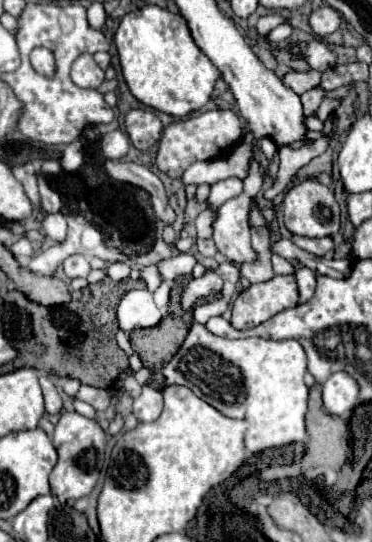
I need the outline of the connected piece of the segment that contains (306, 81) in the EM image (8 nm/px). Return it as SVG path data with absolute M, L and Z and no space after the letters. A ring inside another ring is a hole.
M293 70L293 72L287 72L281 78L281 82L285 82L285 86L291 88L293 92L303 94L303 92L321 84L321 72L317 72L317 70Z

